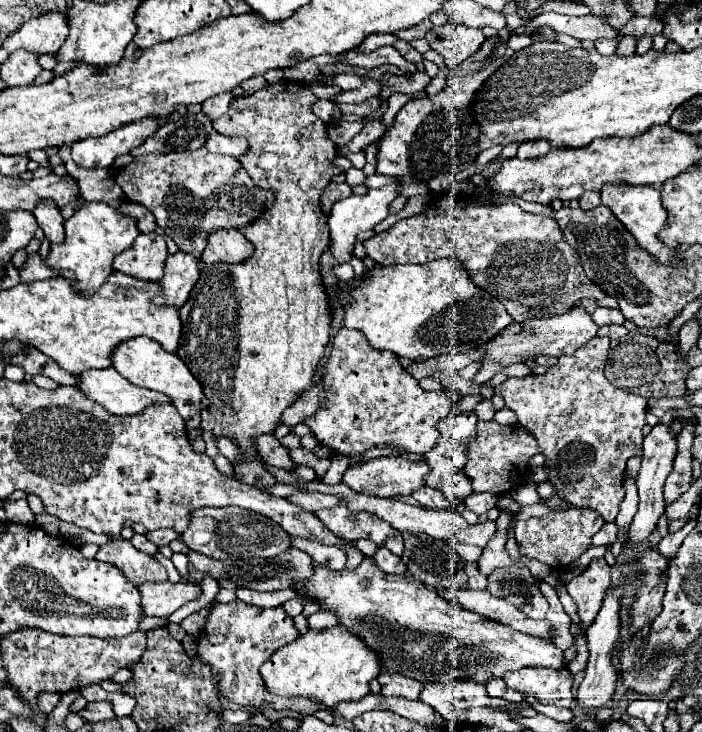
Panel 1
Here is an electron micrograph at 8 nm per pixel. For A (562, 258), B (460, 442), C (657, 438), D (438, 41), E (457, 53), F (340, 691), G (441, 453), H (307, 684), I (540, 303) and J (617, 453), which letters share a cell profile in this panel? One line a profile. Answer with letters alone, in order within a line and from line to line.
A I
B G
C
D E
F H
J

